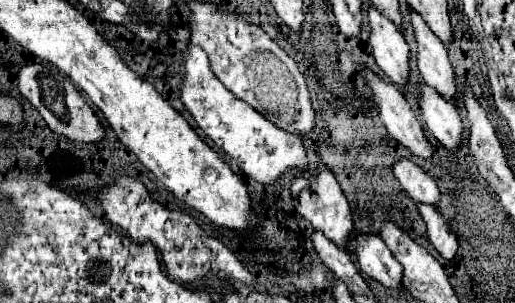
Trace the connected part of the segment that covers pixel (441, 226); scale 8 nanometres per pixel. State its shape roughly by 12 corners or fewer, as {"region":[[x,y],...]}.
{"region":[[419,205],[427,237],[437,253],[453,261],[457,237],[437,207]]}

